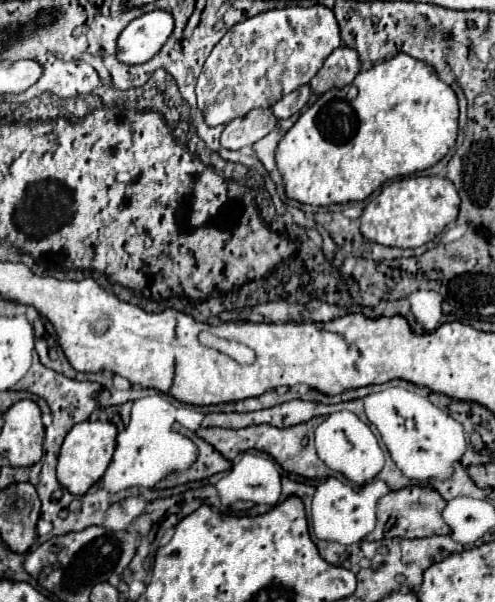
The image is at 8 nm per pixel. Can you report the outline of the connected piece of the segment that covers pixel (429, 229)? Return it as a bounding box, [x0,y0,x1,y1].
[359,176,459,248]

